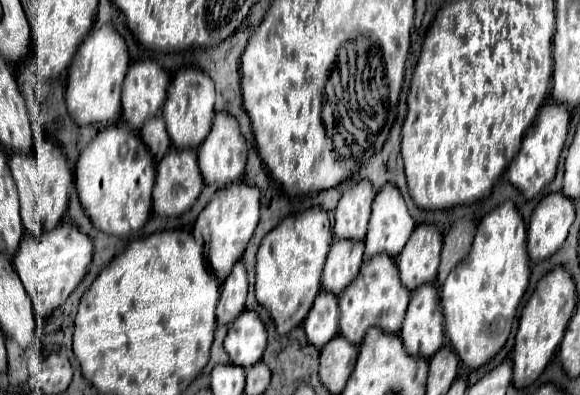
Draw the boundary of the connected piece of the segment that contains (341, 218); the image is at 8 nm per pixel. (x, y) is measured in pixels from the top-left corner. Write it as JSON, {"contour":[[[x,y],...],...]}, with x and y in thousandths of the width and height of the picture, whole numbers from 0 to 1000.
{"contour":[[[624,453],[621,463],[600,473],[600,484],[590,489],[579,524],[579,544],[576,544],[579,600],[600,600],[600,605],[631,600],[645,494],[648,484],[634,453]]]}

